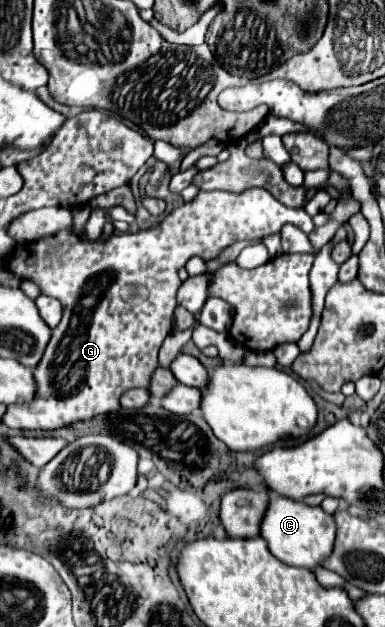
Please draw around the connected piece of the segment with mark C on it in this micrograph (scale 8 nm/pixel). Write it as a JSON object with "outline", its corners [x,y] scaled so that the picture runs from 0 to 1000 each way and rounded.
{"outline":[[[701,794],[686,826],[675,833],[675,855],[696,864],[701,884],[722,893],[779,903],[779,906],[821,906],[857,880],[873,858],[873,836],[857,820],[847,820],[831,807],[800,807],[790,801],[769,801],[753,794]]]}

